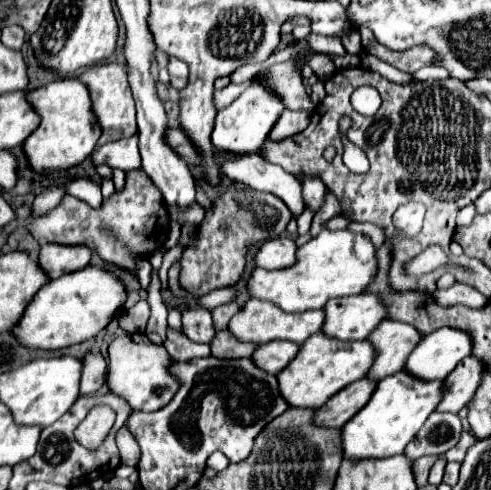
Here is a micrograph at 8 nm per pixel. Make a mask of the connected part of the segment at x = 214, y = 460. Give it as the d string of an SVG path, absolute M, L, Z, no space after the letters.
M214 452L210 458L208 458L208 466L210 468L214 468L214 470L224 470L224 468L228 468L228 464L230 464L230 460L222 454L222 452Z

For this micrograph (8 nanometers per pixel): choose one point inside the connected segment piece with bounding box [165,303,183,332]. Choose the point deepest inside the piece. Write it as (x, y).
(174, 321)

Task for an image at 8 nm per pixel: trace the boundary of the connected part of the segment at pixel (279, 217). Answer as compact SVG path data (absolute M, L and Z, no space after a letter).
M244 184L230 186L222 196L216 196L212 206L206 210L206 216L196 230L196 242L188 248L182 248L180 244L176 244L164 252L164 260L158 270L162 280L162 290L166 290L166 284L168 284L168 278L166 278L168 268L176 264L180 256L182 256L180 284L192 296L204 296L214 288L226 288L236 284L246 270L246 264L238 264L238 250L246 250L248 246L256 242L282 236L286 232L290 218L292 218L292 212L274 194L256 192Z

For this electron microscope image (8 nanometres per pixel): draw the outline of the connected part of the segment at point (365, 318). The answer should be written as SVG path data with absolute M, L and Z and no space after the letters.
M366 292L330 300L326 304L326 322L322 330L338 340L364 340L386 318L388 310L380 296Z

